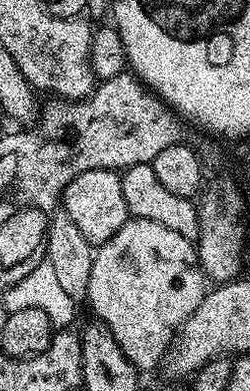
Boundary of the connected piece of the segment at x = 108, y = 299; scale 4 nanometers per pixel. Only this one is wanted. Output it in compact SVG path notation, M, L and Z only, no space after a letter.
M130 217L111 240L96 247L85 298L93 309L92 317L115 336L125 359L138 372L145 372L164 363L177 331L199 308L206 289L194 239L179 236L155 220Z

